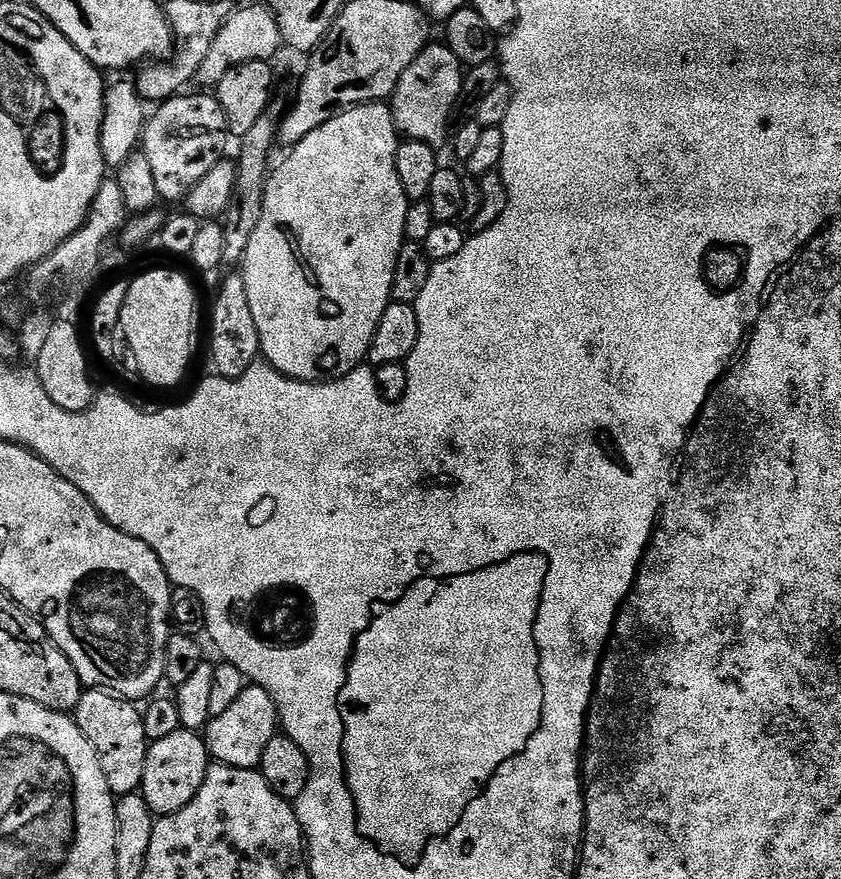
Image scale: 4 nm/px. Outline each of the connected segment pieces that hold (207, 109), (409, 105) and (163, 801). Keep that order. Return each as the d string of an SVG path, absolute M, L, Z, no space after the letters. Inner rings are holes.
M177 94L170 100L165 100L159 105L156 113L151 113L147 121L142 137L142 151L146 158L150 158L150 170L154 170L154 186L158 186L160 200L180 200L187 197L188 192L210 170L215 164L220 163L224 148L224 136L229 135L228 123L224 117L224 111L215 95L208 96L188 96L189 94Z
M429 43L420 51L418 58L414 58L414 62L410 62L410 66L406 66L402 78L398 78L398 86L390 97L392 120L396 124L397 133L401 137L417 140L418 142L426 142L433 146L440 146L444 139L444 143L449 139L448 119L451 118L452 111L456 108L456 103L461 103L464 91L464 72L458 62L458 58L454 58L454 54L448 48L447 43L439 43Z
M181 730L166 738L158 738L148 745L146 770L142 770L139 793L146 798L153 814L157 817L169 816L182 810L182 806L190 803L194 794L202 790L209 767L208 748L200 732Z

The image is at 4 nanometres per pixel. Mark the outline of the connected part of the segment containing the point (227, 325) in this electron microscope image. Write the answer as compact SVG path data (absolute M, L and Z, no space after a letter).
M236 270L232 272L220 284L220 293L216 296L216 301L212 304L212 325L208 328L208 348L212 351L212 364L215 375L224 377L225 380L237 380L250 370L252 364L257 363L261 355L260 339L258 338L258 326L254 326L254 314L250 310L250 297L246 295L247 279L240 276Z

